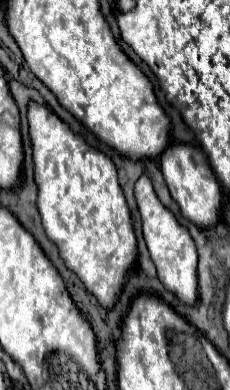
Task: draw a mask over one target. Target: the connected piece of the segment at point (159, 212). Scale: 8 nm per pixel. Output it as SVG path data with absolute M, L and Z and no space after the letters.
M148 176L138 178L138 182L136 182L136 200L138 200L140 216L142 216L144 240L146 240L146 246L150 250L150 256L152 256L152 262L156 266L160 282L182 304L190 304L190 306L196 304L196 300L198 300L198 276L196 276L198 254L196 254L196 244L194 244L192 236L188 234L188 230L184 226L178 224L174 214L158 200Z

